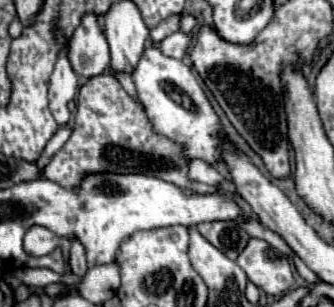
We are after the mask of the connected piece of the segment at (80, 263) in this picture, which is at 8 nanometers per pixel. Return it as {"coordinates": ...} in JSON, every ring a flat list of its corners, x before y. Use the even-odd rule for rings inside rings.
{"coordinates":[[72,240,72,250,70,250,70,268,72,268,72,272,78,276,78,278,82,278,84,274,86,274,86,256,84,256,84,248,82,248,82,244,80,242,76,242,76,240]]}

